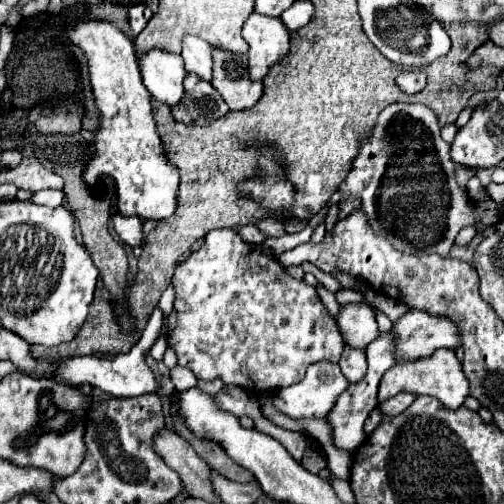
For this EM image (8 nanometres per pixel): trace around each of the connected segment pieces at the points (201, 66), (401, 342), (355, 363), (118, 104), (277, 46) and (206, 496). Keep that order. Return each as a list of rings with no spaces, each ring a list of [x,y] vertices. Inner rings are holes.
[[[185,36],[183,38],[183,50],[181,56],[185,60],[185,70],[195,72],[203,80],[211,80],[211,46],[195,36]]]
[[[409,310],[391,328],[395,340],[395,360],[419,360],[431,356],[437,348],[459,348],[459,330],[451,328],[451,322],[443,322],[443,318],[435,318],[425,310]]]
[[[345,346],[339,366],[341,366],[341,372],[349,378],[349,382],[359,382],[359,378],[363,378],[367,370],[365,350],[351,350],[349,346]]]
[[[97,18],[79,20],[67,32],[67,40],[83,50],[89,64],[89,82],[99,114],[99,126],[93,134],[93,160],[105,166],[105,174],[115,178],[119,214],[139,216],[141,220],[163,220],[171,216],[179,192],[179,174],[175,166],[167,162],[155,132],[149,92],[139,74],[133,40],[115,24]]]
[[[253,12],[243,26],[243,38],[249,44],[249,72],[255,80],[263,80],[269,68],[281,62],[289,50],[289,32],[281,18]]]
[[[163,430],[163,434],[155,436],[155,452],[181,476],[189,496],[209,502],[221,502],[219,496],[215,496],[215,492],[211,490],[211,468],[203,462],[203,458],[195,456],[195,450],[189,442],[185,442],[175,432]]]

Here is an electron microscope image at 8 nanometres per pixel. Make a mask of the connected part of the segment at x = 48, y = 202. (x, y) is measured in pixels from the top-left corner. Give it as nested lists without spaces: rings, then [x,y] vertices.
[[[39,190],[29,198],[29,202],[43,204],[43,206],[61,206],[63,204],[63,192],[61,190]]]

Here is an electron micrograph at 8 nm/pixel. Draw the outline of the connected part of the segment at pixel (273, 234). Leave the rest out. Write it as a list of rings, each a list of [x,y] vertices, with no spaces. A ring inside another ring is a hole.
[[[274,219],[262,220],[255,224],[268,238],[279,238],[286,233],[284,223]]]

